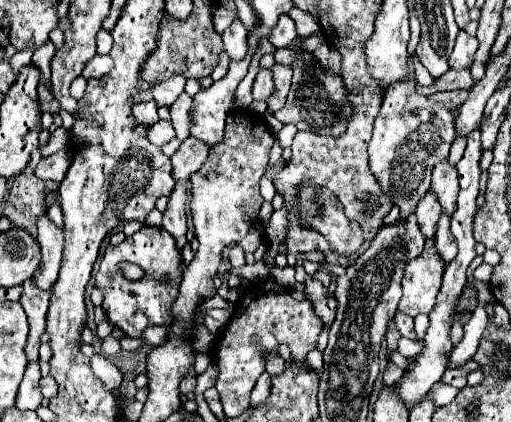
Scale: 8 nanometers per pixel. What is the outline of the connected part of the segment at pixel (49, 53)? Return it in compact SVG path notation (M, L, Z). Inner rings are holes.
M48 42L46 46L34 50L34 56L32 56L32 62L34 62L34 64L38 66L38 70L40 70L40 78L42 78L42 82L46 82L46 84L50 84L50 60L52 60L54 52L56 52L54 44Z

